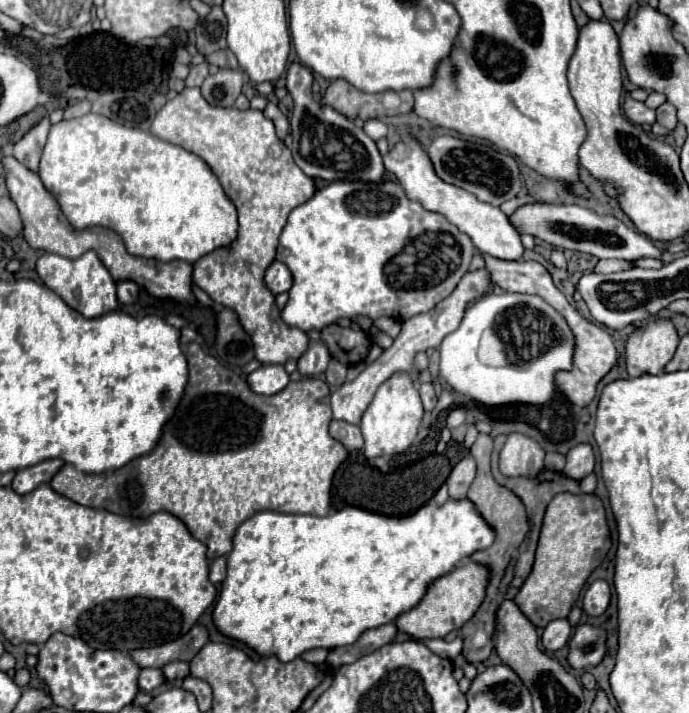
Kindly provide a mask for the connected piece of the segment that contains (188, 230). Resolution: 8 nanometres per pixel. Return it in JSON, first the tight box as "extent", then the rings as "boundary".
{"extent":[40,114,238,262],"boundary":[[[86,114],[74,120],[62,120],[50,128],[48,142],[40,160],[40,180],[56,196],[62,212],[78,230],[88,226],[112,228],[122,236],[128,252],[162,262],[196,262],[216,248],[228,246],[238,238],[238,212],[226,196],[218,176],[194,152],[160,140],[140,128],[124,128],[100,114]]]}

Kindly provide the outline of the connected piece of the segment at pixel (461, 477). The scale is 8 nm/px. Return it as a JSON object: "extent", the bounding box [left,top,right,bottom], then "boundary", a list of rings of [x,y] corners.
{"extent":[446,456,476,500],"boundary":[[[466,456],[464,460],[460,460],[452,468],[452,472],[446,480],[446,486],[450,490],[450,498],[452,500],[462,500],[468,494],[468,488],[470,488],[474,478],[476,478],[476,462],[474,462],[472,456]]]}

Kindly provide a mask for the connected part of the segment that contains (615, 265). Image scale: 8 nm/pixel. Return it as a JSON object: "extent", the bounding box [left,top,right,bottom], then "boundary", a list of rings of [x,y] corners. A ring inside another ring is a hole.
{"extent":[594,260,630,274],"boundary":[[[598,260],[598,264],[594,266],[594,272],[608,274],[608,272],[618,272],[618,270],[626,270],[626,268],[630,268],[630,262],[622,262],[622,260]]]}

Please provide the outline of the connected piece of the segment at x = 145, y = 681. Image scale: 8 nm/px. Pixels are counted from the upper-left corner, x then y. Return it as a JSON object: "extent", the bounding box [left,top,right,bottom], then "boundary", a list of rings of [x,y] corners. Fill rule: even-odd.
{"extent":[138,668,164,692],"boundary":[[[142,668],[140,676],[138,676],[138,686],[142,692],[152,692],[154,688],[158,688],[162,684],[164,684],[164,678],[158,668]]]}

